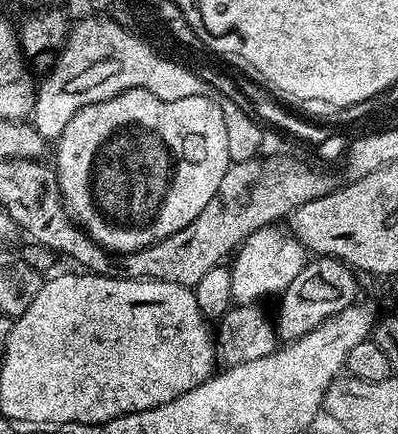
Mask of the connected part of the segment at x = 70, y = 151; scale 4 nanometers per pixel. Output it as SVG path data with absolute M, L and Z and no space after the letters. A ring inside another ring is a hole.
M134 86L133 89L121 91L111 99L90 103L81 108L65 124L61 136L54 143L53 154L54 150L55 183L59 186L59 196L63 199L63 209L67 211L68 218L80 230L84 230L97 245L104 246L116 255L128 254L151 246L157 240L163 240L165 236L173 236L173 232L185 228L185 224L197 220L197 216L201 214L201 208L209 204L209 200L213 198L221 184L221 176L225 176L227 167L232 163L229 156L229 142L225 140L225 116L221 116L221 108L217 108L214 97L185 96L181 100L161 100L154 92L144 90L141 86Z

